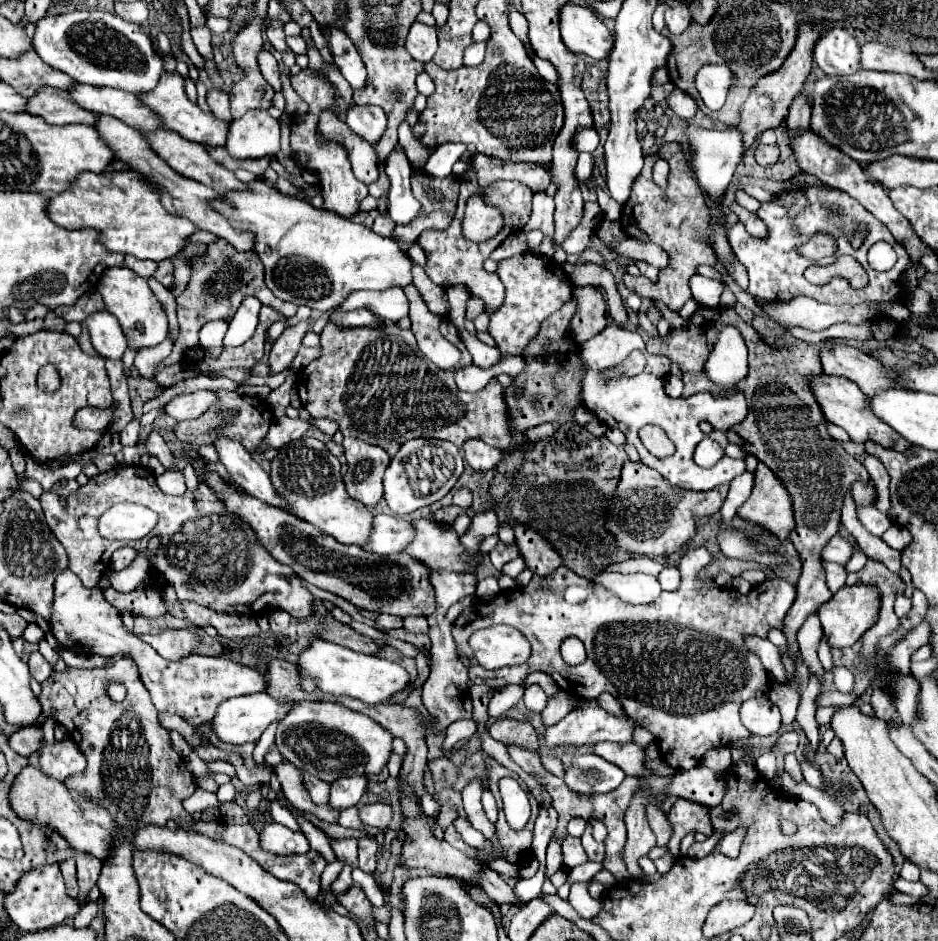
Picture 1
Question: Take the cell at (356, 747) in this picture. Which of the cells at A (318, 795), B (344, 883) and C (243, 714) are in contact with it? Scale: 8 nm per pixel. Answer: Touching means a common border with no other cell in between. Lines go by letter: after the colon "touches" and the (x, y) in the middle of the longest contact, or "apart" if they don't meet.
A: touches (317, 777)
B: apart
C: touches (286, 714)

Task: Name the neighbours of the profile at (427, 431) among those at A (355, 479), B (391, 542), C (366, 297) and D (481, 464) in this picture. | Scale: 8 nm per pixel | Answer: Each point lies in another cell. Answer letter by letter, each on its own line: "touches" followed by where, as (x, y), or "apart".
A: touches (370, 443)
B: apart
C: touches (391, 320)
D: touches (485, 442)

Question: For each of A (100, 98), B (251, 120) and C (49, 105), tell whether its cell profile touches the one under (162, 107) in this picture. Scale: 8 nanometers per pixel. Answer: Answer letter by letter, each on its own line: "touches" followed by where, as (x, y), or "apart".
A: touches (151, 110)
B: touches (227, 133)
C: apart

